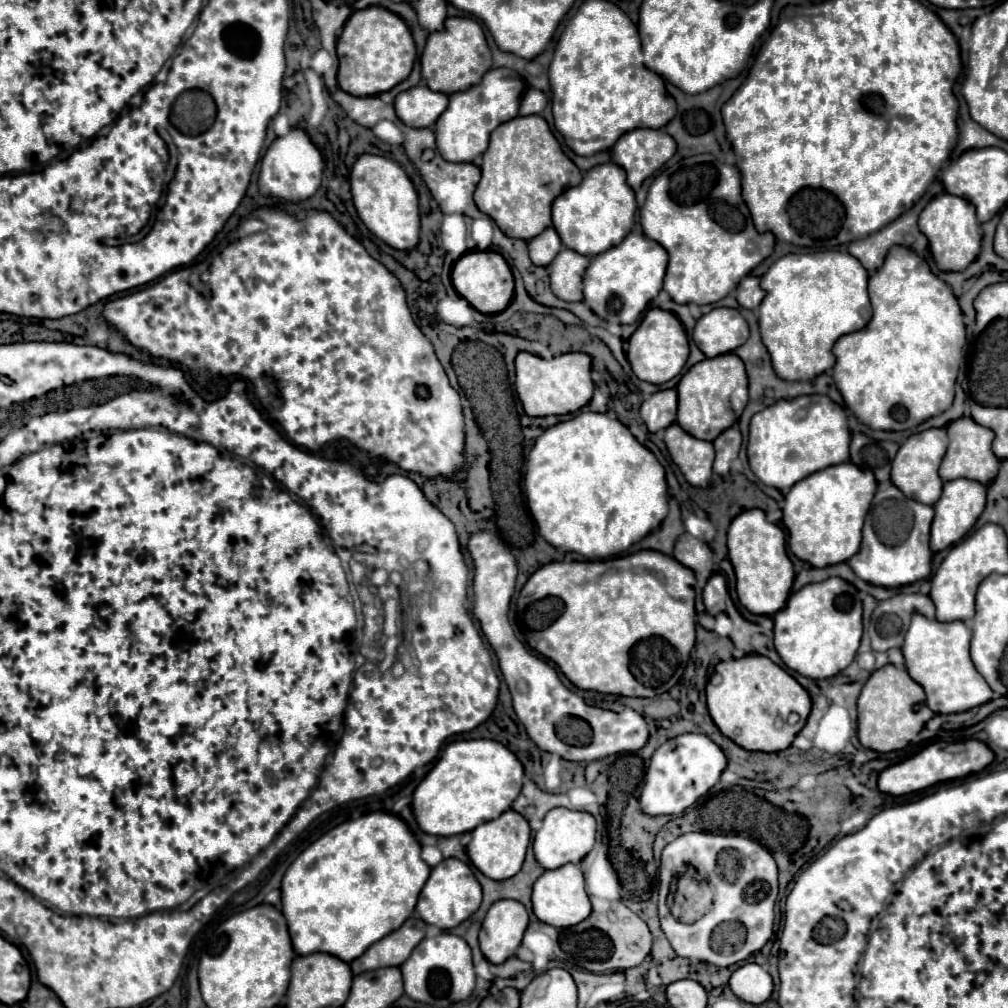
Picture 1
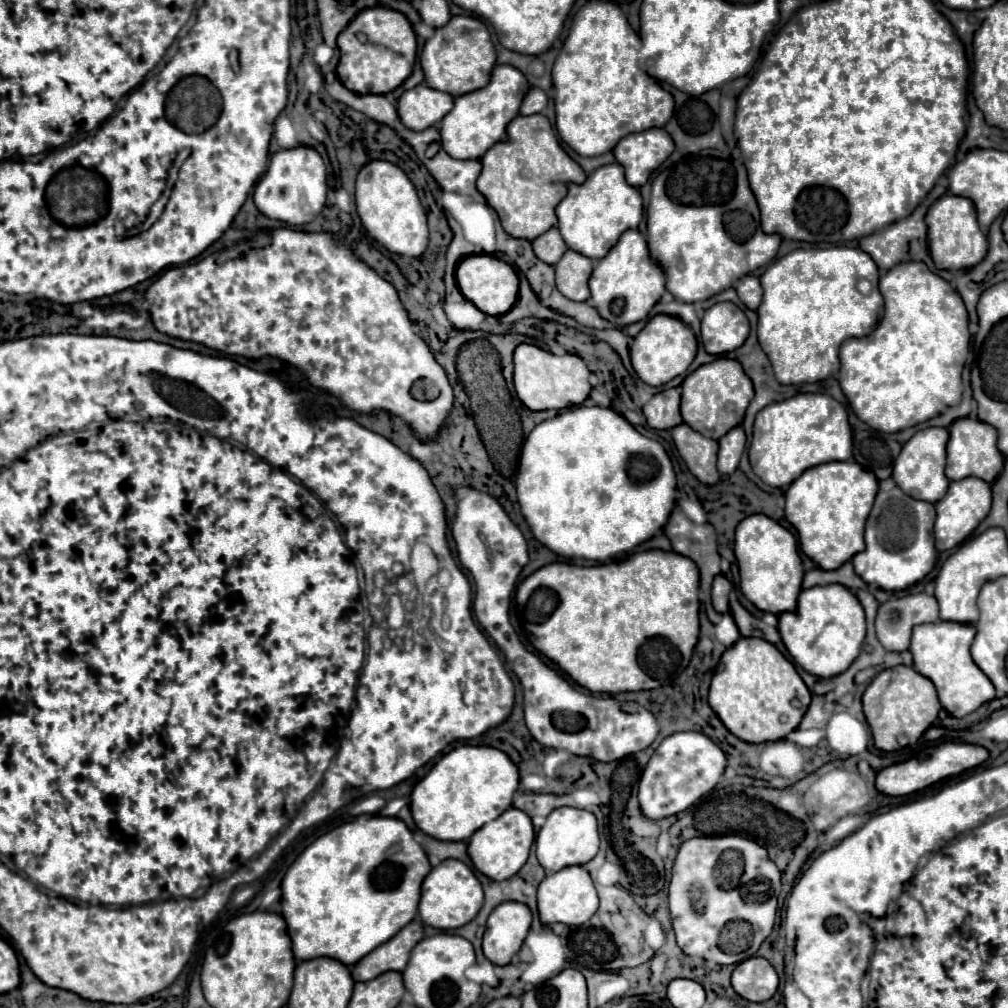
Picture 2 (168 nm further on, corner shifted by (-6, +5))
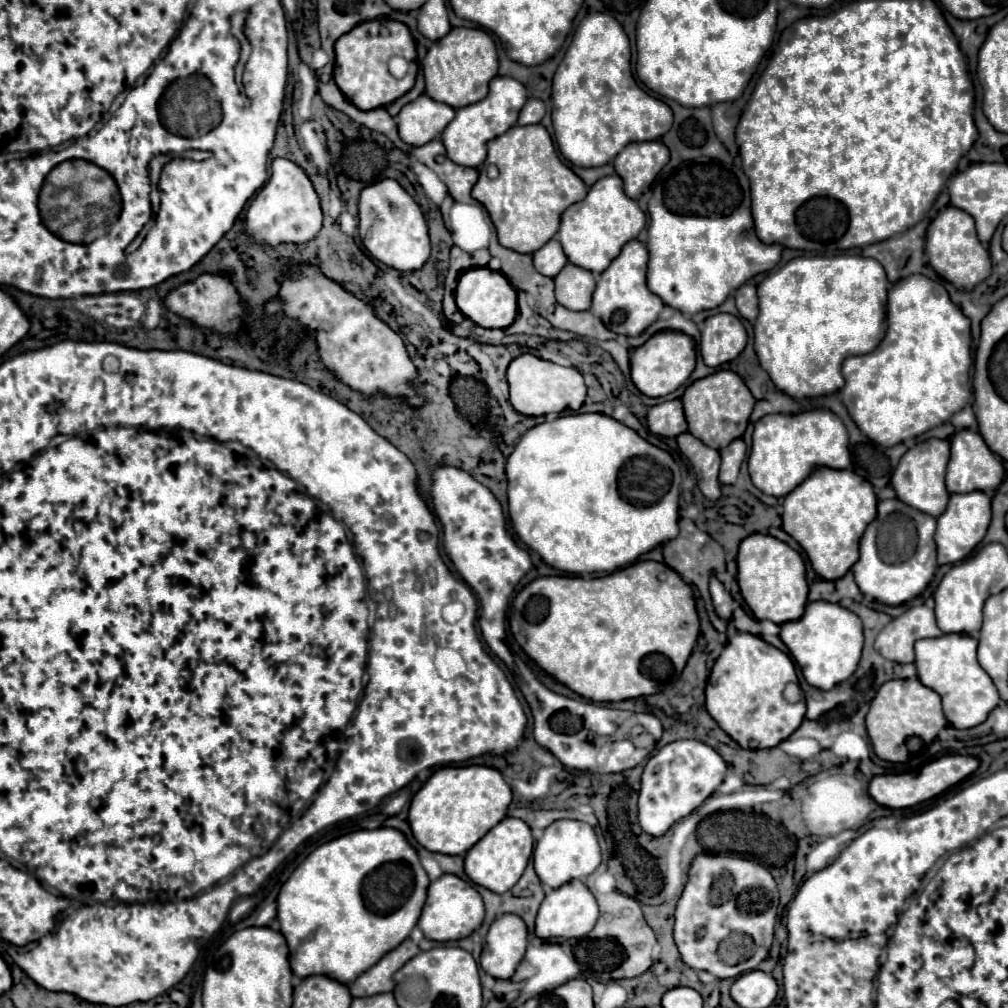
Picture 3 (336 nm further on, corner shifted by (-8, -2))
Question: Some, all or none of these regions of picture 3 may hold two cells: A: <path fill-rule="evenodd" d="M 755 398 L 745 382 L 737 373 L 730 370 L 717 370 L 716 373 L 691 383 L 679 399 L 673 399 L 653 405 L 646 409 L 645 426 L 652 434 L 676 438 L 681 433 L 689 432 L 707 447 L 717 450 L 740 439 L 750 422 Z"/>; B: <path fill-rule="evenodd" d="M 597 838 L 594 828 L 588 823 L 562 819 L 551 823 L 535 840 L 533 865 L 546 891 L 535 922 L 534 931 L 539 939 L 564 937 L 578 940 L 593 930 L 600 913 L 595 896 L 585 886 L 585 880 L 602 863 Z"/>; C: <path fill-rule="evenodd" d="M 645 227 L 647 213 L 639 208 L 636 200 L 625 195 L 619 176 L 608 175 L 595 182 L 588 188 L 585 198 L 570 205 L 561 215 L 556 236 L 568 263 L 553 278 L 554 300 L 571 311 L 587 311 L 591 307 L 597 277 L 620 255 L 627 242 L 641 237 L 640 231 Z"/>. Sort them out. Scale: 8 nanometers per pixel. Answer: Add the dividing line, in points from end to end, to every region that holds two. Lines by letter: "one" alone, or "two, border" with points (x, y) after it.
A: two, border (680, 399), (684, 415), (688, 431)
B: two, border (584, 881), (575, 878), (546, 891)
C: two, border (568, 262), (570, 261), (586, 270), (590, 270), (596, 277)

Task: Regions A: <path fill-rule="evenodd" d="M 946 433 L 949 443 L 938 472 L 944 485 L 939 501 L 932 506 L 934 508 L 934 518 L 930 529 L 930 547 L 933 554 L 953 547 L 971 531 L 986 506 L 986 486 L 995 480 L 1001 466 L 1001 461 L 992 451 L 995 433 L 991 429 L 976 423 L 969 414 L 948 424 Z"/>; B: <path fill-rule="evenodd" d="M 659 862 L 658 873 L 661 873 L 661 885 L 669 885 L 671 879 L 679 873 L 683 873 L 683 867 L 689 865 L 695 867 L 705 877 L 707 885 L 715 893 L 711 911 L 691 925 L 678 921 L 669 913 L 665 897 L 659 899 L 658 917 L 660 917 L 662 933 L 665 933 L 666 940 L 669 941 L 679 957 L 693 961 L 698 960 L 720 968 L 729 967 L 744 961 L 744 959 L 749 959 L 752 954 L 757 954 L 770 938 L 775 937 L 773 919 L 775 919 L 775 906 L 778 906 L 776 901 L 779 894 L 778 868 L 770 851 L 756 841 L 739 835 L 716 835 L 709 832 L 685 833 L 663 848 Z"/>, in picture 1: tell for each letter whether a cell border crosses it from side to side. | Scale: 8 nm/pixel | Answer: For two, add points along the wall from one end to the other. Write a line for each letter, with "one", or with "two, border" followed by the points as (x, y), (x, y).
A: two, border (944, 482), (964, 477), (986, 485)
B: one

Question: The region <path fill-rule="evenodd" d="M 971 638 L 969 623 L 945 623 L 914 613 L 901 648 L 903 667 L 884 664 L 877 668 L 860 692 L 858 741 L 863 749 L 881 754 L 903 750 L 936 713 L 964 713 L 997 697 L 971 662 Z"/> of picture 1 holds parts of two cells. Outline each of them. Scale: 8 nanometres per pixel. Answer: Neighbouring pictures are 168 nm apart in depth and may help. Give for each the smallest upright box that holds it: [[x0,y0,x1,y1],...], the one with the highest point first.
[[901,612,997,714],[857,664,936,753]]

